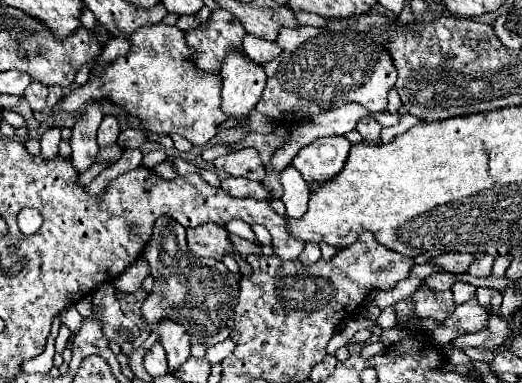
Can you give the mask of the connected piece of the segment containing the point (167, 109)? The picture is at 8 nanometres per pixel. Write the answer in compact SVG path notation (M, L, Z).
M165 23L143 27L129 37L129 43L131 51L125 57L95 67L89 81L65 95L59 107L75 113L83 103L109 101L125 109L131 117L137 117L143 129L153 133L179 133L193 145L207 145L217 135L217 127L227 119L221 111L221 77L195 69L191 49L185 43L183 31L177 27Z

